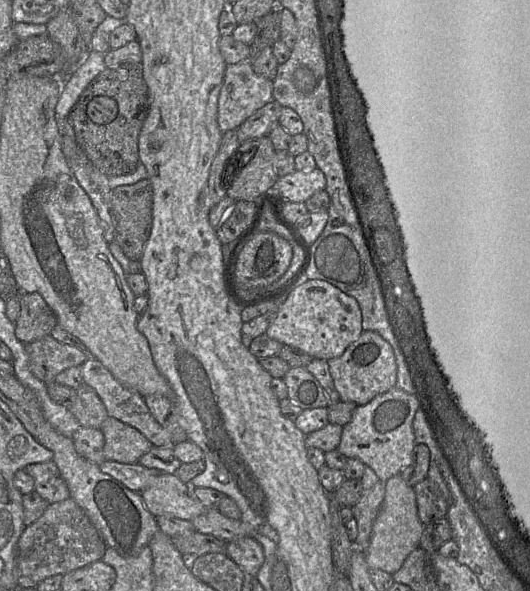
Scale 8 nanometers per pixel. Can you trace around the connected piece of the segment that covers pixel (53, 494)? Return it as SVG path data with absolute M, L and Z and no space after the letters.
M52 460L45 463L30 464L23 470L33 477L34 491L49 504L70 498L68 486Z

